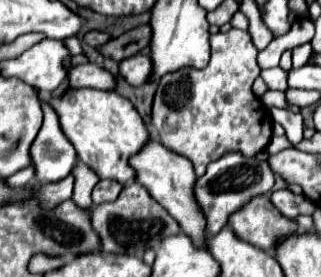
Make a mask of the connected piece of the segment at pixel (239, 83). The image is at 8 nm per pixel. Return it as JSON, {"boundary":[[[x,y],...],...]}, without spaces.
{"boundary":[[[230,29],[228,33],[210,35],[212,57],[204,69],[178,69],[176,73],[166,73],[158,79],[158,89],[152,105],[152,127],[158,133],[160,143],[174,153],[188,157],[194,165],[198,177],[204,175],[204,169],[210,161],[220,159],[228,149],[242,149],[250,157],[256,157],[266,149],[272,139],[272,117],[262,101],[254,95],[252,83],[260,75],[256,65],[256,47],[250,41],[250,35],[240,29]]]}

